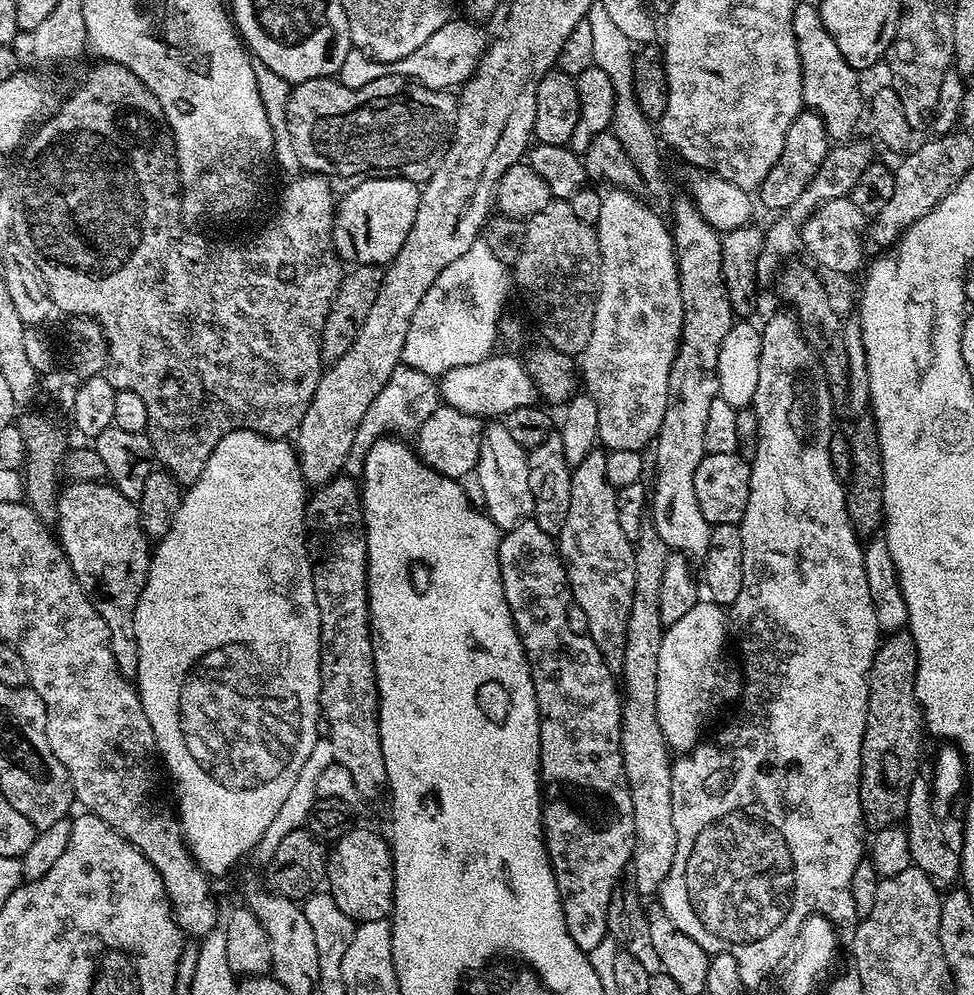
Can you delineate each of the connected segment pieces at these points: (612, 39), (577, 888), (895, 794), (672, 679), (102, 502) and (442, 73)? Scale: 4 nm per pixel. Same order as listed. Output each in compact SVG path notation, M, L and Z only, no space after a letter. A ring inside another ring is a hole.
M596 3L587 14L590 30L593 32L594 66L611 80L615 90L615 110L612 115L611 133L618 138L625 154L636 166L644 184L646 194L649 194L652 208L656 213L666 216L672 211L674 193L666 186L662 172L662 160L658 154L660 140L653 123L640 110L635 100L633 86L634 46L626 38L626 34L615 25L607 15L605 8Z
M529 518L518 522L514 527L507 529L501 535L498 546L498 570L502 578L502 590L506 594L506 602L510 606L512 621L516 627L516 633L520 635L520 641L524 647L524 656L530 666L530 674L534 682L534 694L536 705L540 711L540 778L542 781L542 823L544 825L544 845L548 848L548 860L552 863L552 873L556 879L556 885L560 891L560 901L564 911L564 921L568 927L570 938L580 947L585 954L594 950L598 942L609 935L608 931L608 907L612 893L617 891L620 875L625 875L629 867L632 851L636 845L636 827L634 826L634 802L632 791L626 782L624 763L620 753L620 706L622 703L622 692L618 687L617 677L613 669L609 668L604 655L598 650L596 643L587 636L579 636L567 626L567 608L570 603L570 589L568 586L568 571L564 568L564 562L560 558L560 549L557 541L548 536L538 526L535 519Z
M893 632L876 650L876 656L868 671L868 717L862 738L862 766L860 767L860 805L864 811L864 823L869 829L899 825L907 814L907 799L911 783L921 771L920 739L926 736L924 713L916 697L916 647L911 632Z
M711 602L696 603L678 622L665 627L658 650L656 713L669 749L677 748L677 753L691 753L701 743L704 723L711 718L712 711L723 700L735 701L742 691L741 677L728 672L728 660L724 657L728 632L730 636L725 609Z
M111 482L77 483L74 490L72 508L64 506L60 509L58 539L85 594L92 600L96 592L104 592L104 588L108 588L108 592L112 592L112 588L116 588L116 592L120 592L120 588L124 588L124 592L128 592L128 588L136 588L137 594L141 595L144 587L140 580L146 582L148 577L150 537L144 532L139 507L122 495Z
M449 19L437 32L430 34L430 38L426 38L426 42L422 42L414 54L395 61L395 71L427 88L459 89L476 73L476 67L480 65L480 59L490 43L489 37L484 37L483 30L476 25L479 23L465 21Z

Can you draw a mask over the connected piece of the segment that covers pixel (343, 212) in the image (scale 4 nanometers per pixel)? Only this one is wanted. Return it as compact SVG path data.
M378 178L362 180L351 185L344 197L339 197L332 217L330 244L348 263L348 266L375 264L387 266L402 250L406 234L414 226L414 214L418 214L420 188L412 180Z

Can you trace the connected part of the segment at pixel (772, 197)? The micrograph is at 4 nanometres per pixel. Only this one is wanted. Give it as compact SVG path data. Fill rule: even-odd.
M801 110L794 122L790 122L790 130L786 130L786 142L782 146L782 154L778 154L778 162L774 162L770 174L766 174L759 186L761 202L768 208L791 209L818 174L829 149L830 137L820 115L811 110Z

